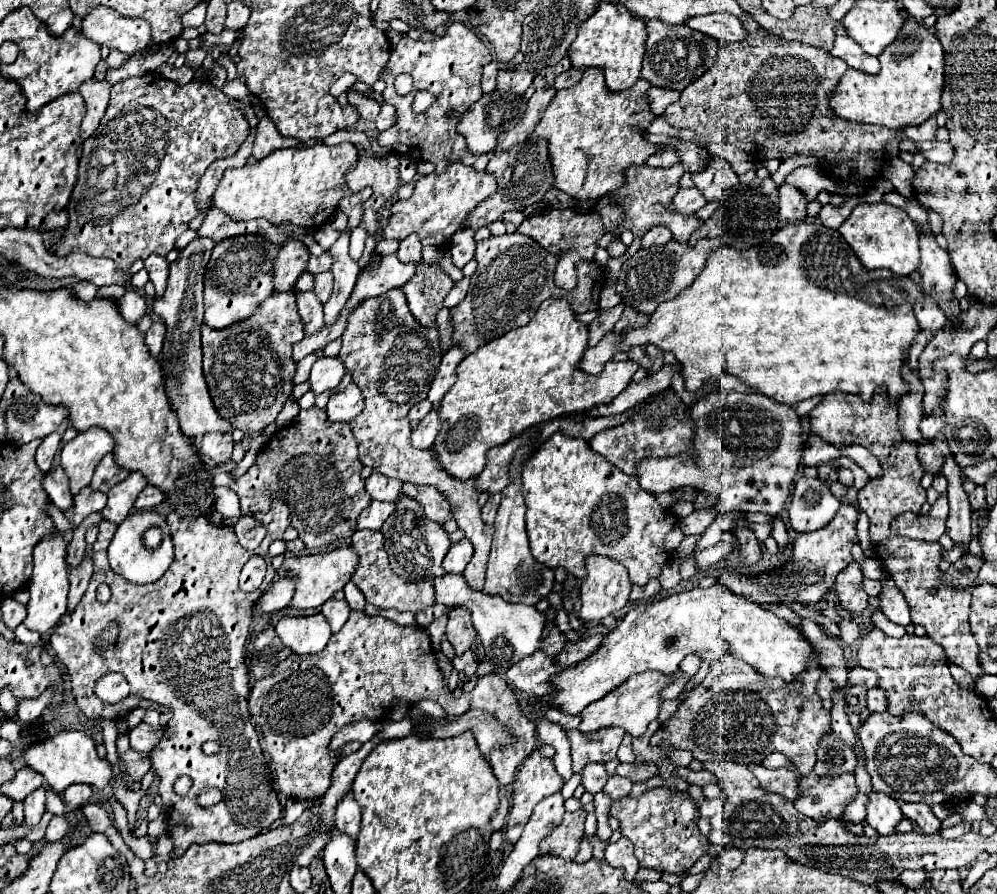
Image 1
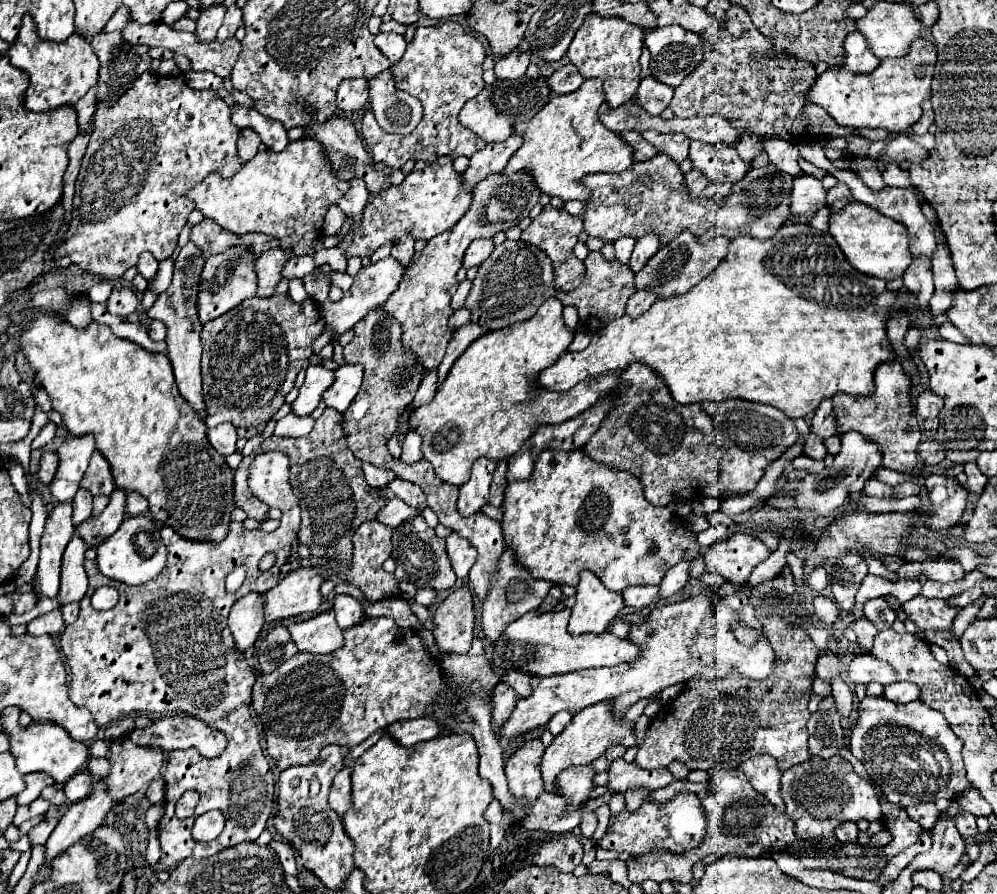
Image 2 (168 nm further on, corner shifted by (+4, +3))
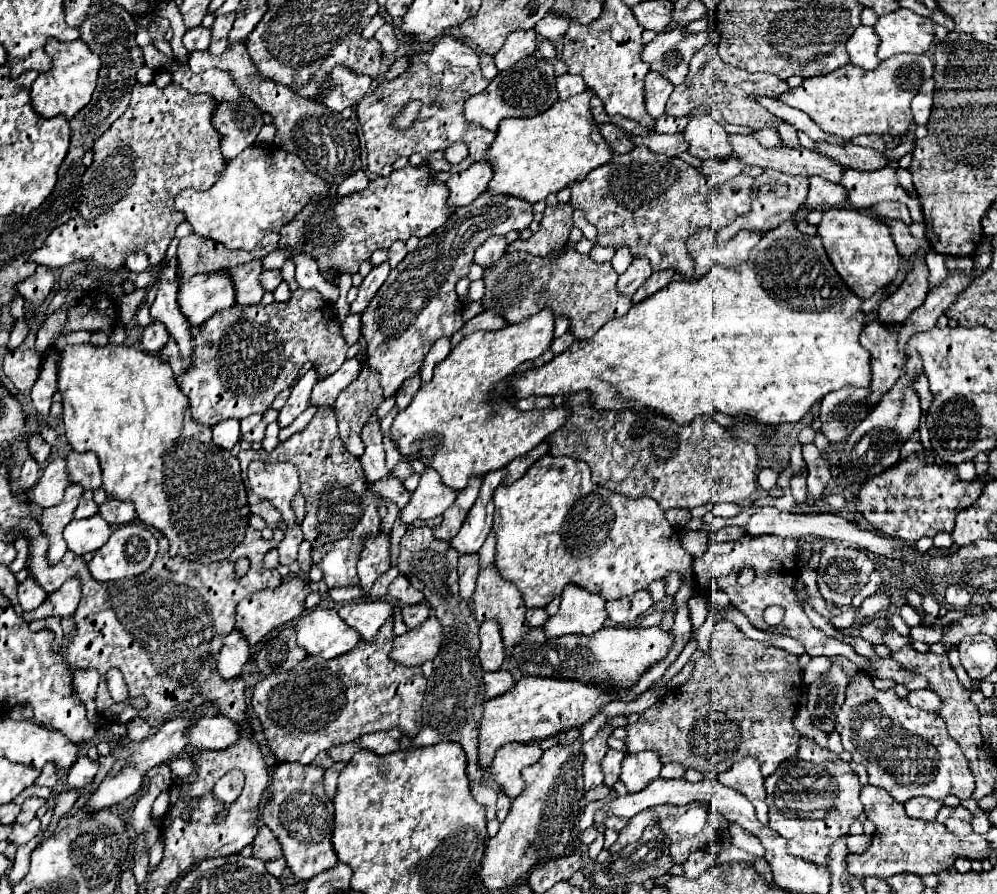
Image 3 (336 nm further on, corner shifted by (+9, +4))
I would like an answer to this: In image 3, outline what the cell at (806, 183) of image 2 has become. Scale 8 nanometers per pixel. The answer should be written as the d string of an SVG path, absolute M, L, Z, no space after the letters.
M809 178L809 196L807 196L807 204L815 210L821 208L833 208L833 206L841 206L847 202L847 190L841 184L833 184L827 182L823 178Z

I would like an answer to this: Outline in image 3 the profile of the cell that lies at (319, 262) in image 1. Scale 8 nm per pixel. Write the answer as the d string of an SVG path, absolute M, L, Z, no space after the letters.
M265 270L261 272L261 286L267 292L275 292L275 288L281 282L281 272L279 270Z

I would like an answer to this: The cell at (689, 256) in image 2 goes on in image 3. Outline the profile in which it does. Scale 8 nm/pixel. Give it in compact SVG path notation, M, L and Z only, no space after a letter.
M709 228L699 230L693 238L689 238L689 246L687 246L689 254L695 260L693 278L701 278L715 264L739 266L743 260L747 260L749 250L761 240L761 236L763 234L743 230L727 242L717 242L717 236L713 230Z

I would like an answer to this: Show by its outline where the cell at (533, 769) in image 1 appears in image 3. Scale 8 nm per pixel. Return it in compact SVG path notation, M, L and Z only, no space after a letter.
M519 742L517 744L505 744L505 746L501 746L497 750L491 766L487 768L487 774L513 800L525 788L525 782L521 778L521 768L535 764L541 758L541 754L543 754L543 750L535 742L529 742L529 744L519 744Z

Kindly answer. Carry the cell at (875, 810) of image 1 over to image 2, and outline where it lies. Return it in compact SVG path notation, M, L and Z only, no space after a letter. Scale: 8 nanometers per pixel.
M836 755L828 761L812 757L802 765L796 765L782 773L782 797L786 813L794 821L794 831L800 839L816 839L832 835L842 821L878 821L882 819L882 805L876 789L862 779L848 759Z

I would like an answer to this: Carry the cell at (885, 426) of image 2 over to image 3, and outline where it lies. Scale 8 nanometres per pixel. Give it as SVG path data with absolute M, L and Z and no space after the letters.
M873 318L861 330L859 342L871 354L873 382L869 402L873 404L877 404L881 396L889 392L891 386L899 380L899 376L905 374L907 356L901 350L897 350L897 332L897 326L885 326L879 318Z

